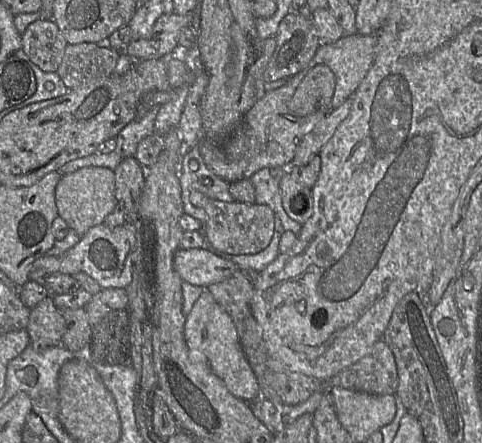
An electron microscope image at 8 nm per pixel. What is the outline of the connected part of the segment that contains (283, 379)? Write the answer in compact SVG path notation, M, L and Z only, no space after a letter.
M238 269L228 279L209 285L207 289L215 300L232 318L238 333L238 339L242 350L257 378L260 387L260 397L272 402L295 405L304 402L316 392L330 392L329 380L321 380L298 372L291 372L277 359L273 358L262 337L261 328L258 325L253 312L253 298L258 287L260 272L253 269Z

